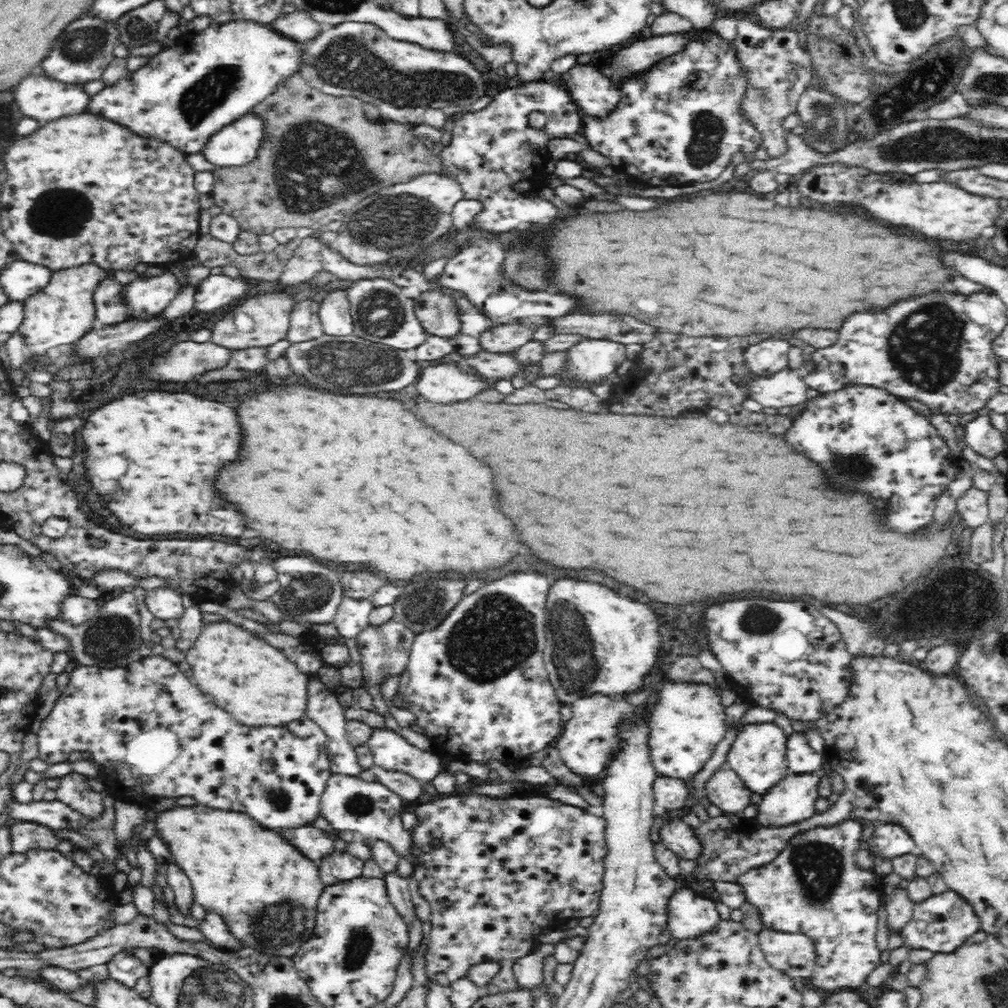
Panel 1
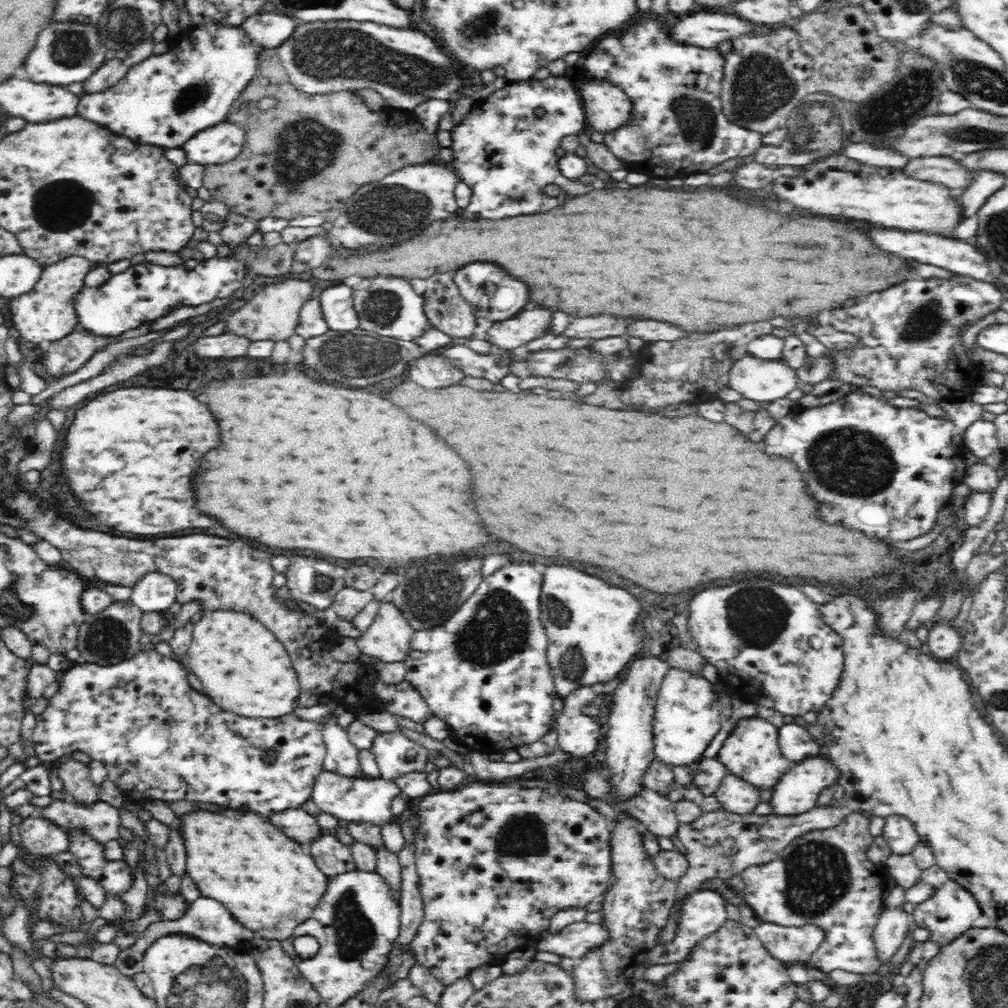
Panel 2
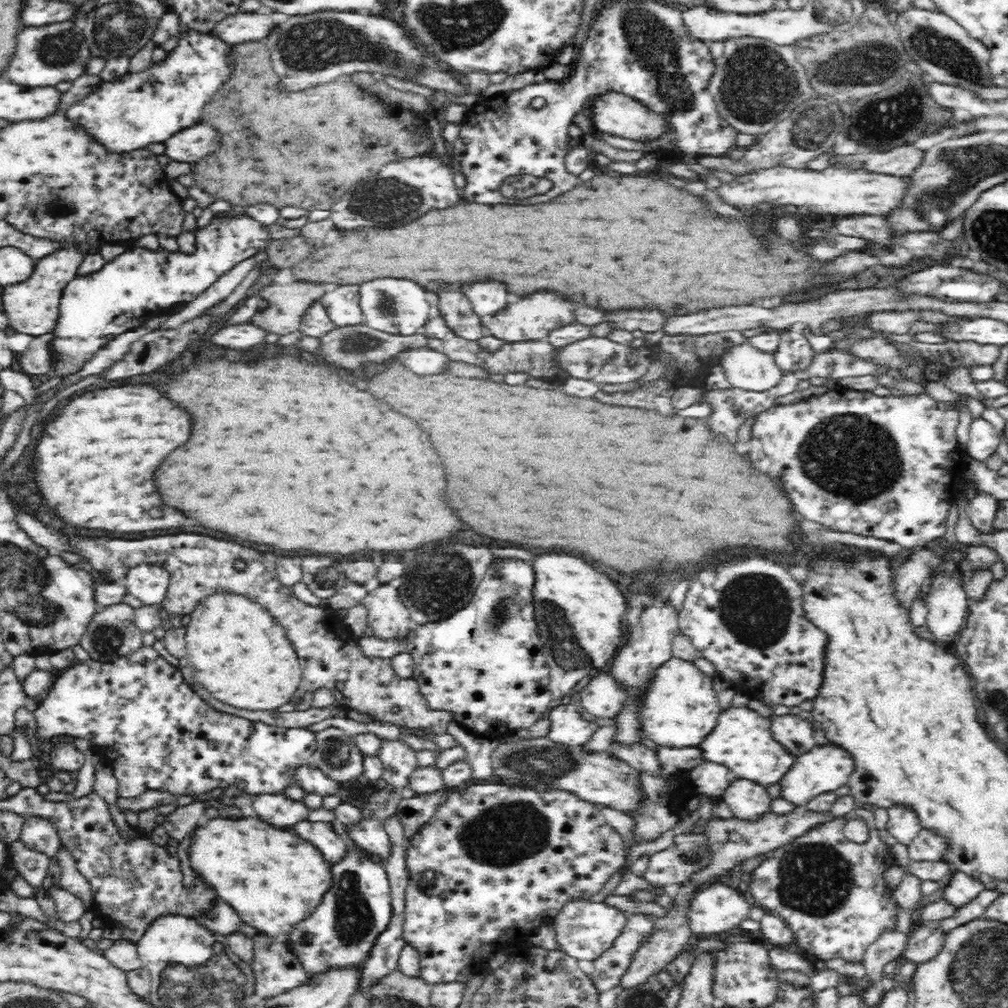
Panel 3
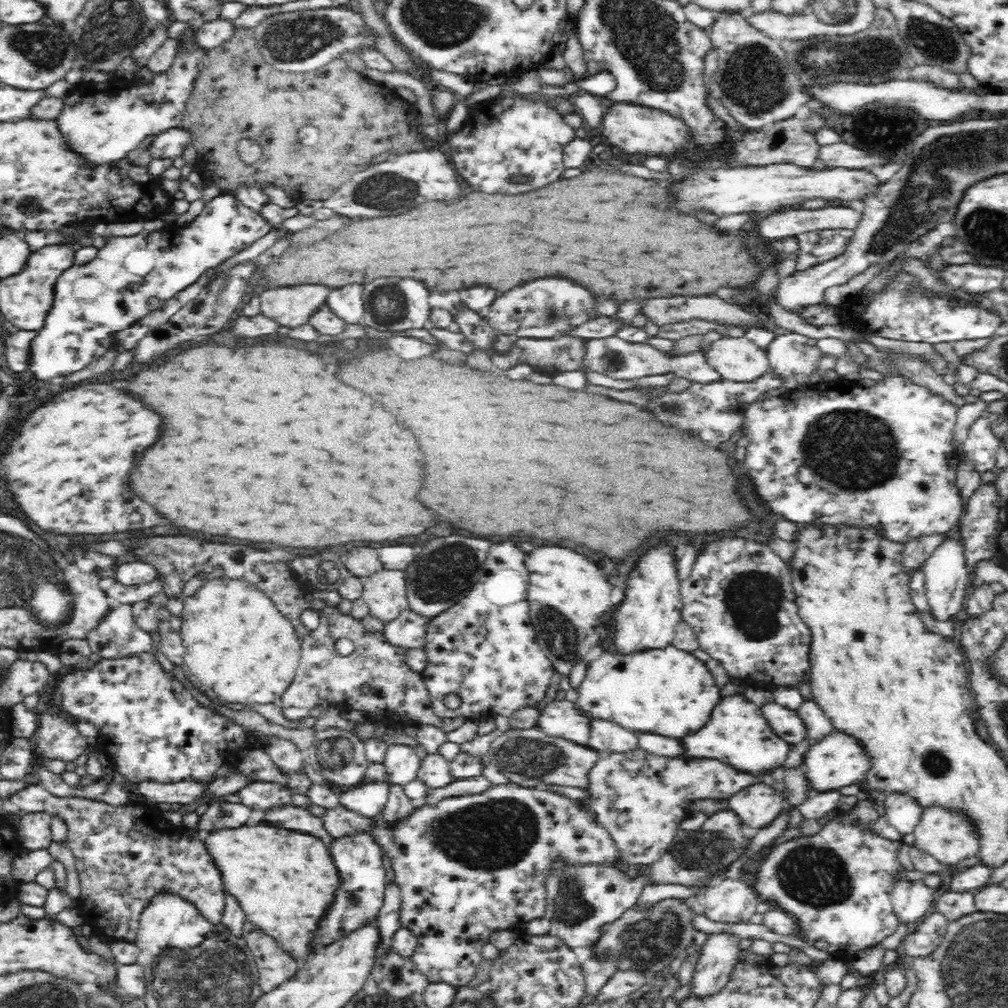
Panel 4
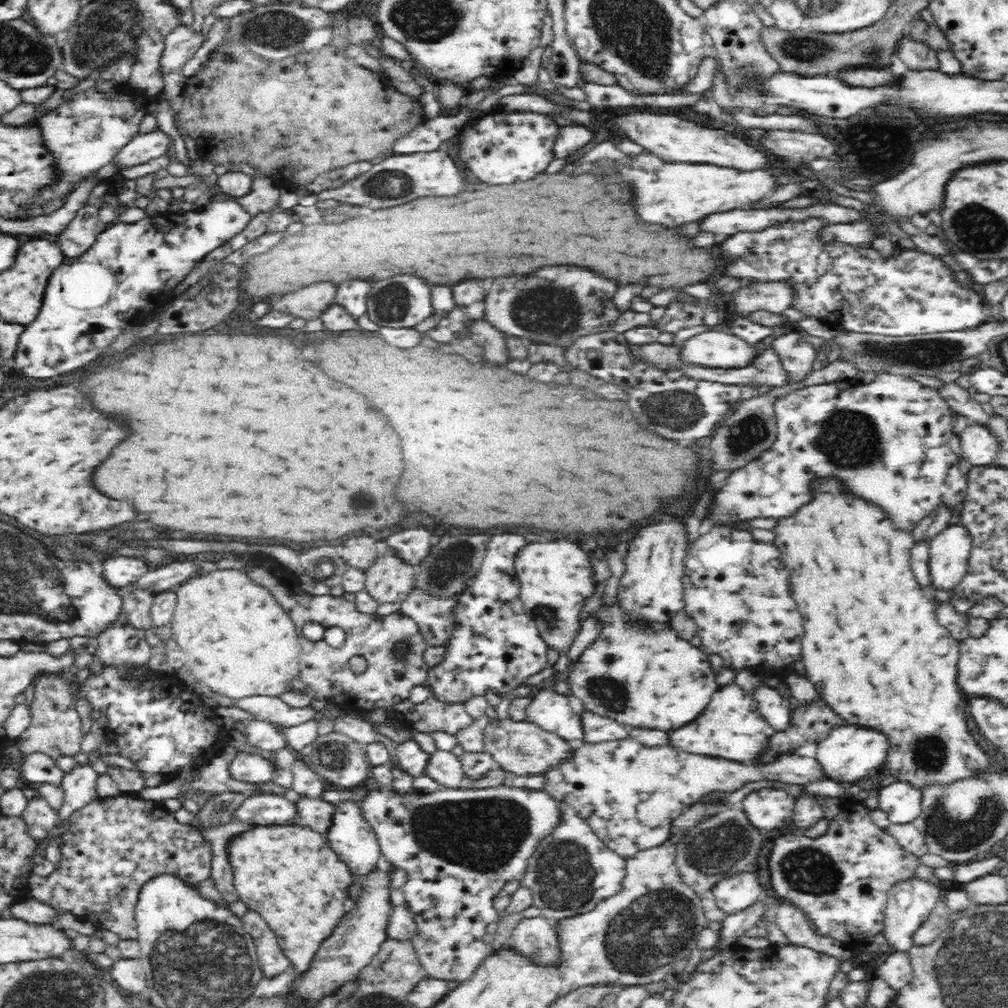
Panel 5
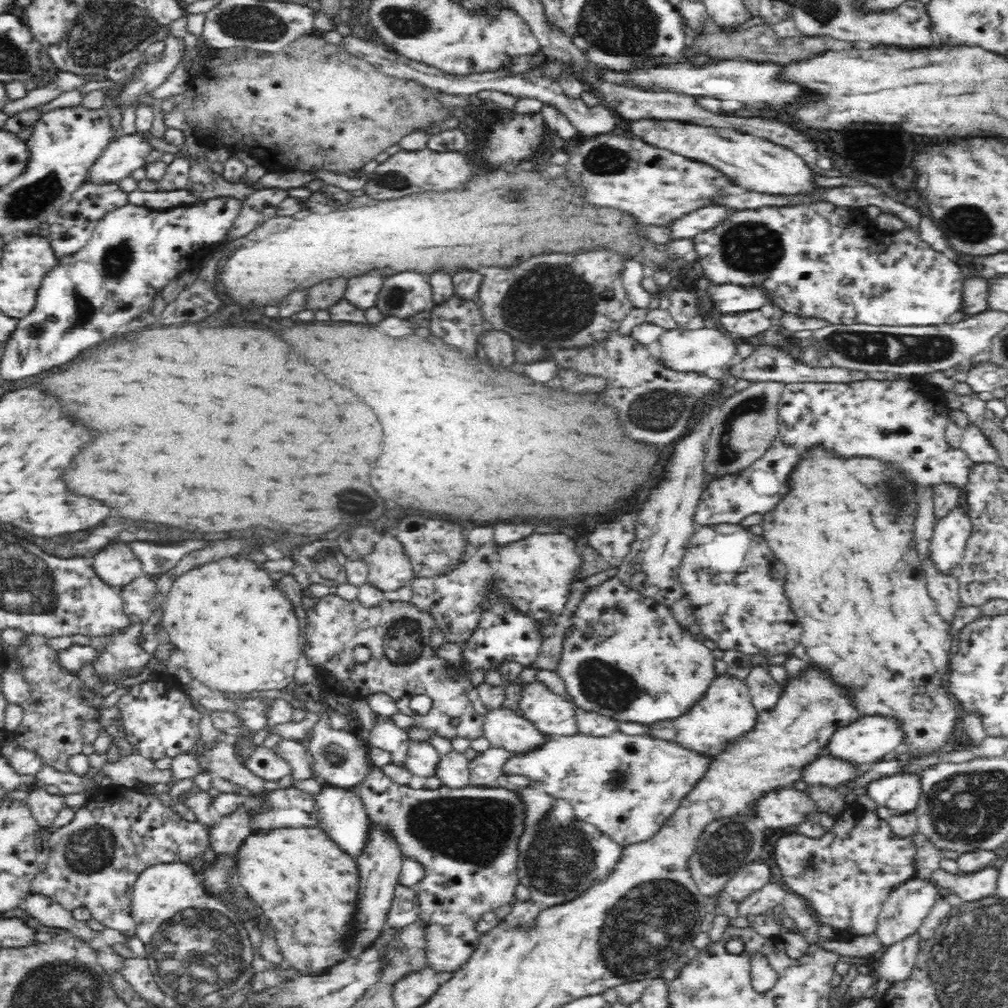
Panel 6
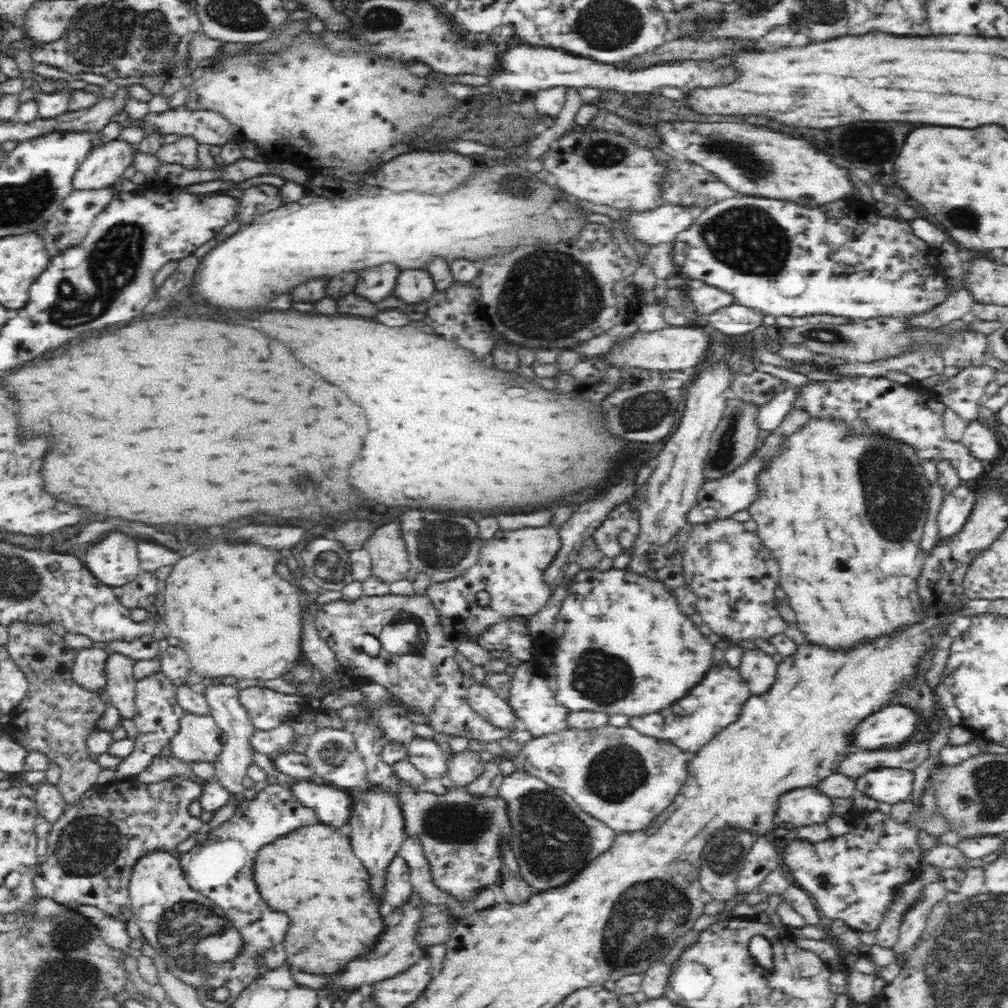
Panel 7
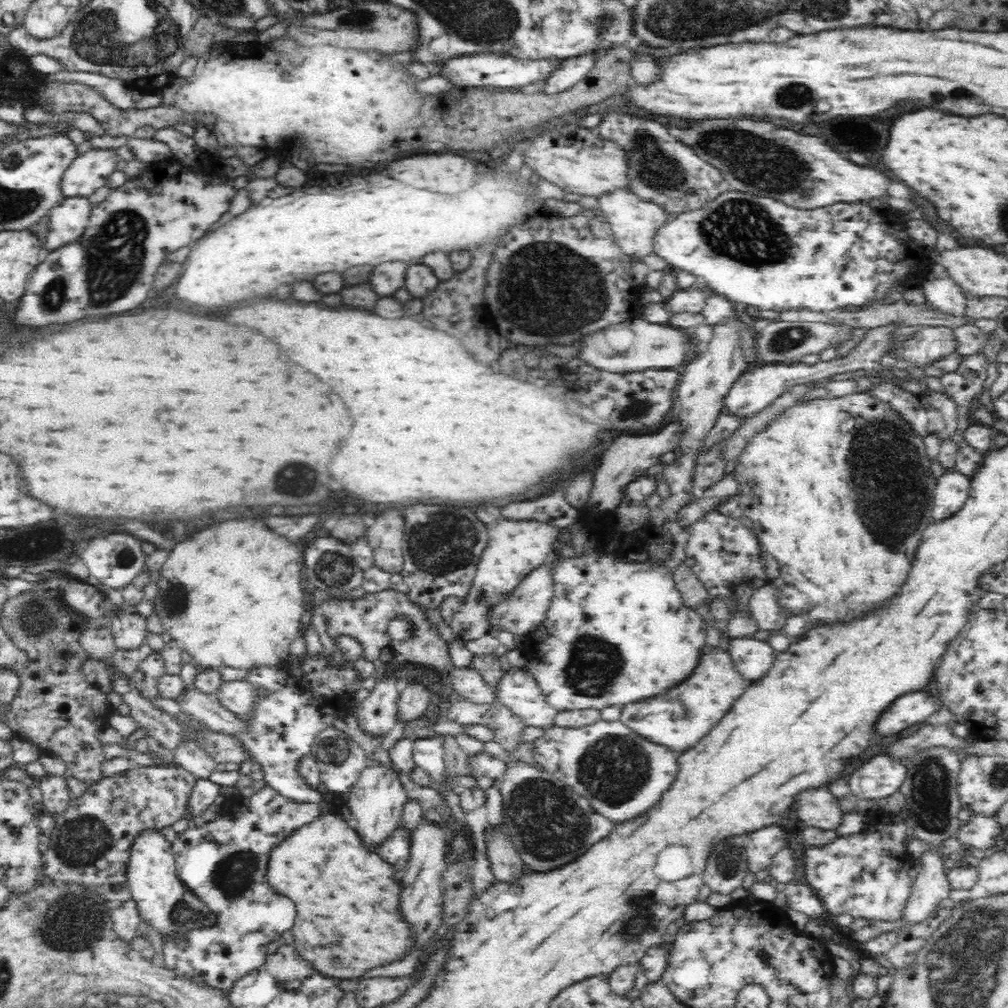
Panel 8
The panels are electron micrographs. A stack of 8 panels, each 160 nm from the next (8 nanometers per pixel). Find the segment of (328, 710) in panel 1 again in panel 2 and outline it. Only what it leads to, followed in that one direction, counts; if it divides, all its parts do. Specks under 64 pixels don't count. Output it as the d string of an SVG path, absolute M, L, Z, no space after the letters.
M332 719L322 726L322 734L325 744L325 771L348 778L361 775L359 750L350 742L347 729Z

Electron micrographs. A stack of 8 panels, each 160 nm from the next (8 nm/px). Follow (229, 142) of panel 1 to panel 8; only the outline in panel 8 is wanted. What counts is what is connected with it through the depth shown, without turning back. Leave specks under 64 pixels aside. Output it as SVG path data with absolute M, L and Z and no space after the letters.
M98 146L84 154L76 156L72 164L64 170L60 191L66 198L70 196L96 197L102 186L111 185L117 176L118 162L113 149L101 149Z

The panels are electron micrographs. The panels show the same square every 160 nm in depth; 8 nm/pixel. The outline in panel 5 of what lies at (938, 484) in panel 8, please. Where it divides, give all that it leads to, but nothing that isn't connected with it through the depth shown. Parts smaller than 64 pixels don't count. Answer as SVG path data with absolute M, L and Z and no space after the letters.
M949 524L929 541L929 572L932 584L954 589L966 574L972 535L968 528Z

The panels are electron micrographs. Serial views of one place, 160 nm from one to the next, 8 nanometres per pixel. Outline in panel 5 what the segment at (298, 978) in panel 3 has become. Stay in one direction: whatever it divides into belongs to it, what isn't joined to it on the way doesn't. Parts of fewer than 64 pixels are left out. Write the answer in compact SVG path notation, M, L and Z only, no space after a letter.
M246 910L242 921L244 929L252 935L256 944L256 954L263 976L265 978L274 978L280 974L284 976L291 962L282 952L282 942L274 936L266 920L256 910Z

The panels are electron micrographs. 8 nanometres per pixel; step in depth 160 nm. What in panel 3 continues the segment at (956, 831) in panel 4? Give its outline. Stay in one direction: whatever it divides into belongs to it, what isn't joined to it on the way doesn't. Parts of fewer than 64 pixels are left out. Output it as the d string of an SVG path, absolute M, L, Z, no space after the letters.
M921 827L907 846L909 857L920 861L946 861L950 839L938 829Z

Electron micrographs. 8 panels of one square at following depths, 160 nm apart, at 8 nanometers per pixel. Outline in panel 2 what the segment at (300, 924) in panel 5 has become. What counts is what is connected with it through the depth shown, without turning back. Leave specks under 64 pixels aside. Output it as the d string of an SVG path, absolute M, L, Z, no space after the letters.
M222 808L218 811L197 810L184 814L185 872L192 878L202 896L220 900L244 926L254 930L262 938L283 941L293 932L294 926L304 922L312 914L322 894L328 888L328 878L320 872L314 858L304 852L302 844L288 838L272 823L264 822L253 811Z

